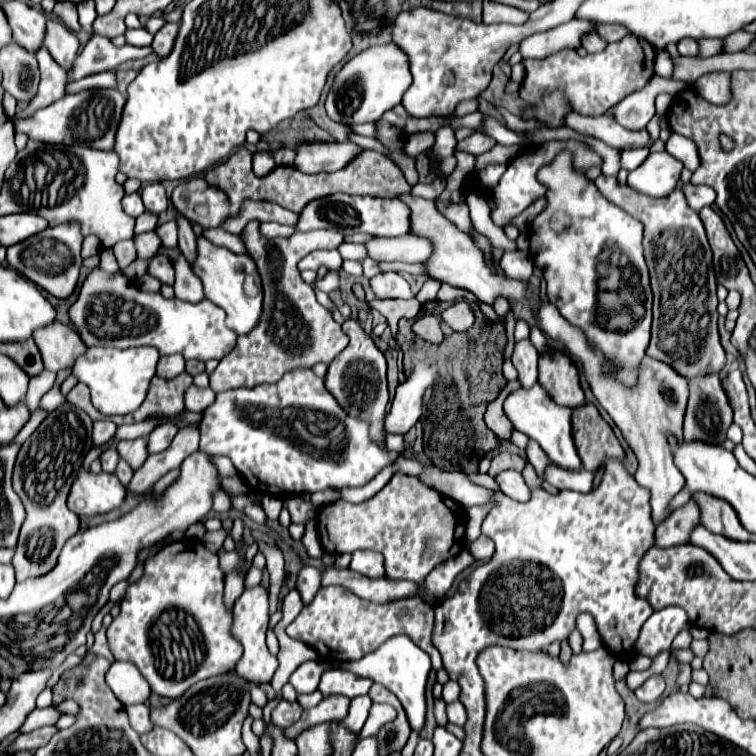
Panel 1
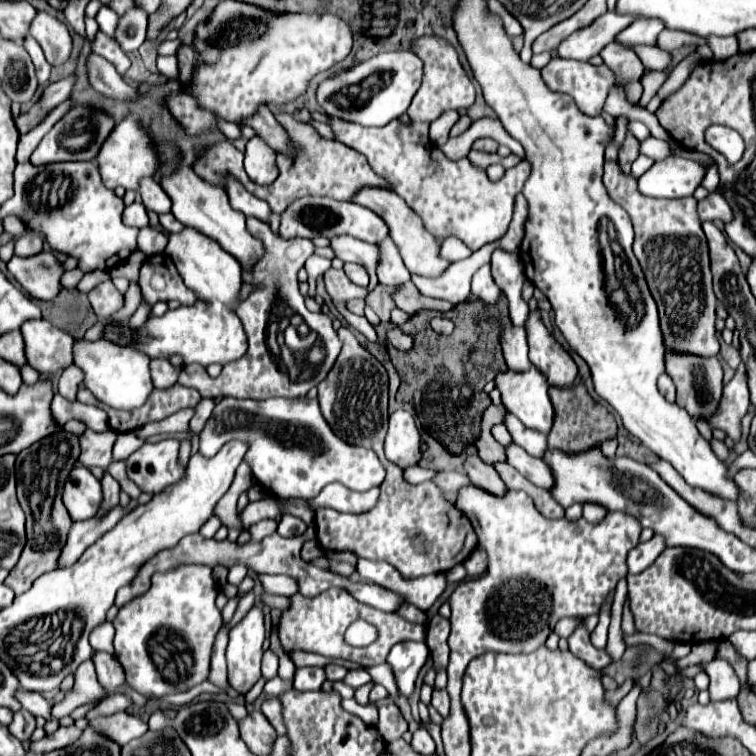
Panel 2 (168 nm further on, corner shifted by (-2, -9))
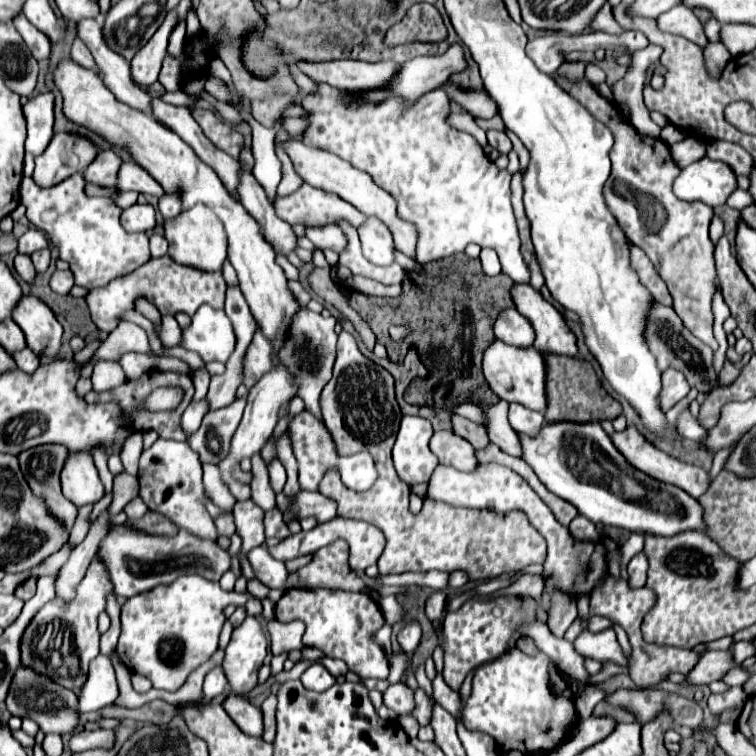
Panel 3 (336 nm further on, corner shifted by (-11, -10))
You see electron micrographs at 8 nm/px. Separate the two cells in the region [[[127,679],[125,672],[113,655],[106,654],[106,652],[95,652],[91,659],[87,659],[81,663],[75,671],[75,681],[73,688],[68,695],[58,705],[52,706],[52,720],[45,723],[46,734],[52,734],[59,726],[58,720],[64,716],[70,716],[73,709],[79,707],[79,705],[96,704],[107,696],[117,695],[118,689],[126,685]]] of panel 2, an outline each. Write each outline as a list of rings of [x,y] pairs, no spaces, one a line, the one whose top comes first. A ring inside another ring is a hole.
[[[95,652],[91,660],[94,662],[100,686],[104,688],[107,696],[117,695],[118,689],[127,683],[122,665],[106,652]]]
[[[87,659],[75,671],[73,688],[58,705],[52,706],[52,720],[45,723],[46,734],[52,734],[59,726],[58,720],[70,716],[79,705],[96,704],[107,697],[106,691],[100,686],[93,660]]]

